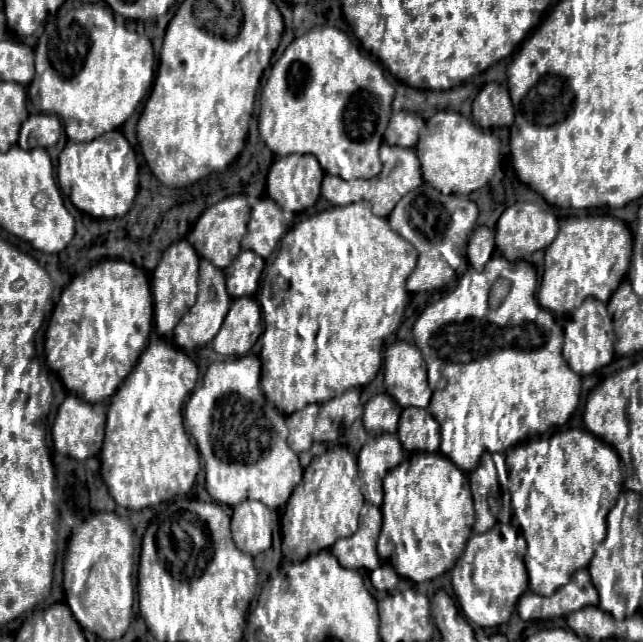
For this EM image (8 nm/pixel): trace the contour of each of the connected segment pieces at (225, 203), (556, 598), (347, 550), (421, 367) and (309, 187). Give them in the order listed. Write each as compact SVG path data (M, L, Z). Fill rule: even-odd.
M245 195L225 197L225 199L217 201L215 205L211 205L199 217L197 225L187 235L187 239L197 247L197 251L199 251L201 257L209 259L215 267L225 269L231 263L231 259L241 251L241 237L245 235L245 225L249 221L249 213L251 213L251 207L249 207Z
M581 569L573 575L573 579L557 589L553 595L543 597L533 591L527 591L517 605L517 611L523 621L531 619L551 619L551 617L563 617L571 611L583 609L587 605L597 605L597 589L593 589L591 577L587 569Z
M365 503L359 515L357 533L339 539L331 547L331 553L347 569L373 571L379 565L379 555L377 555L379 531L381 531L381 509L371 503Z
M393 343L385 349L385 387L401 407L425 409L431 401L427 367L421 351L411 343Z
M313 155L279 157L267 175L269 199L285 211L299 213L315 205L321 193L323 169Z

